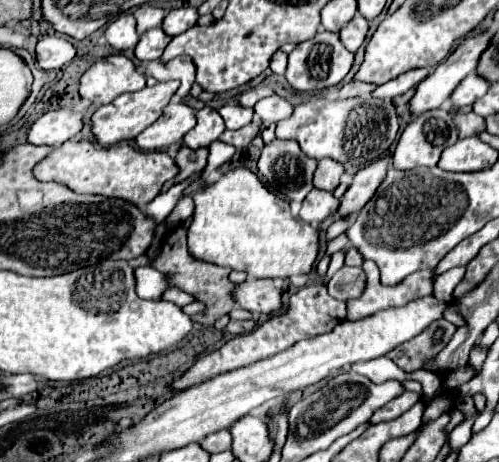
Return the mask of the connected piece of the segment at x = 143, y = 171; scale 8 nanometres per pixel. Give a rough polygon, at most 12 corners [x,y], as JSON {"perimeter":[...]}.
{"perimeter":[[69,139],[33,173],[143,209],[179,173],[167,151]]}

